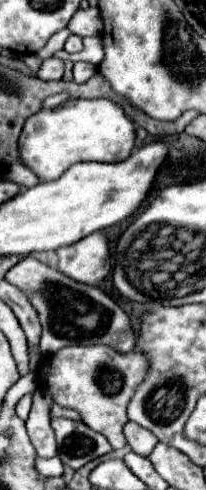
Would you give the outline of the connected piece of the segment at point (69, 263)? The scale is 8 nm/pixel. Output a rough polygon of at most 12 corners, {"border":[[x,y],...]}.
{"border":[[107,236],[59,248],[57,268],[97,286],[111,272]]}

